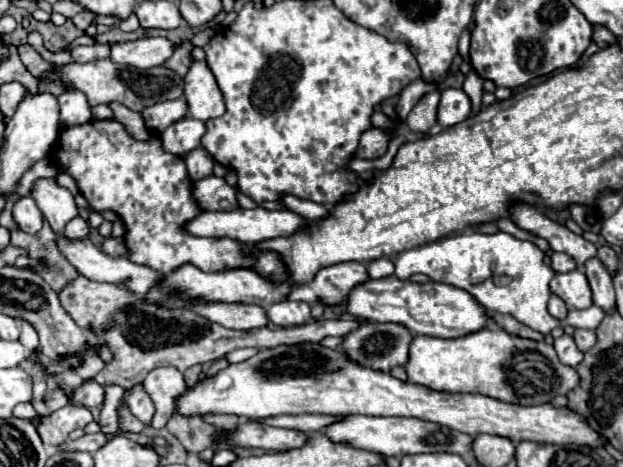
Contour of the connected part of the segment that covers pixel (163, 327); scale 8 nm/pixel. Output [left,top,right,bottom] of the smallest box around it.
[60,276,368,390]

